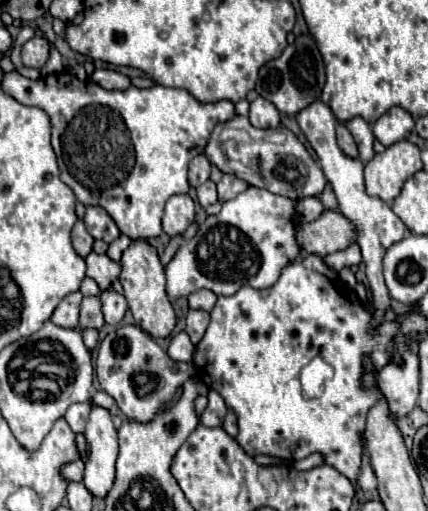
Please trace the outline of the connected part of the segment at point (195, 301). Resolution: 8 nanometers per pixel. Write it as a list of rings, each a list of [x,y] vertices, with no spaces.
[[[198,289],[188,297],[190,309],[204,309],[204,311],[212,311],[212,307],[216,305],[216,295],[210,289]]]

